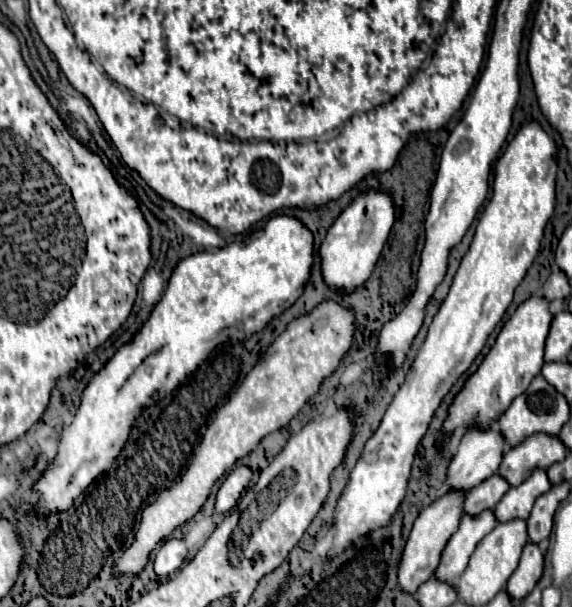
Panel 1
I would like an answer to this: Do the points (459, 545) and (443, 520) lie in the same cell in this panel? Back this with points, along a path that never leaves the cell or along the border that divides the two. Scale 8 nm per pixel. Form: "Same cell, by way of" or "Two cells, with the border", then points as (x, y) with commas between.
Two cells, with the border (435, 575), (441, 562), (442, 552), (446, 549), (446, 544), (450, 541), (450, 538), (457, 533), (462, 516), (465, 513)

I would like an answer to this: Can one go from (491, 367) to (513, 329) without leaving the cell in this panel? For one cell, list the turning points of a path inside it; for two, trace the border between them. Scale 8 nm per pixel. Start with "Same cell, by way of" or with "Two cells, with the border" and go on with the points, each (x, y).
Same cell, by way of (500, 348)

